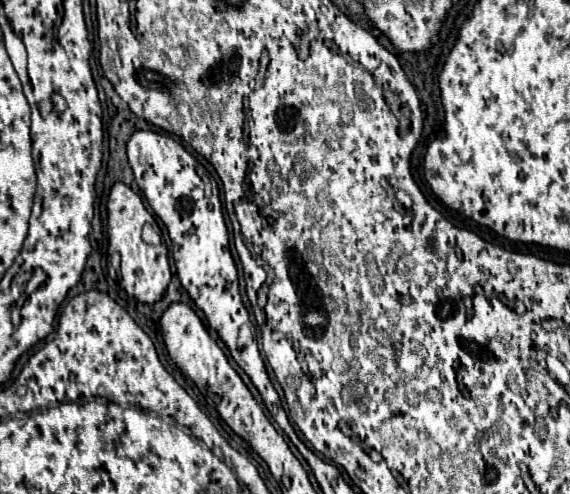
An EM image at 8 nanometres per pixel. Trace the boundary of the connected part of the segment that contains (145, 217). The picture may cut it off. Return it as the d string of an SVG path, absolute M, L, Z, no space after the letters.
M116 182L108 196L108 246L112 252L120 252L120 256L122 256L120 286L126 290L128 296L136 298L138 302L154 304L164 296L164 292L170 284L172 272L170 272L167 245L161 242L160 246L148 246L140 238L142 226L146 222L154 222L154 218L146 210L142 198L136 192L132 192L132 188L128 188L126 184Z

